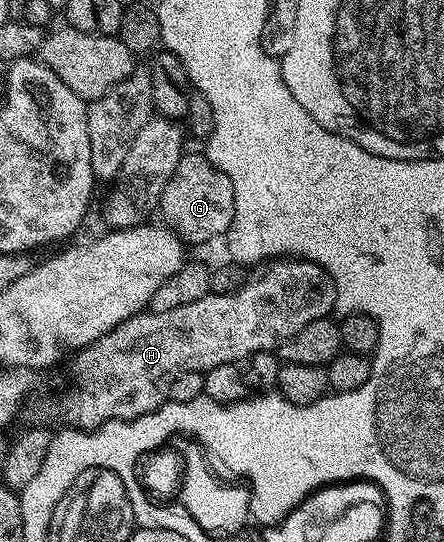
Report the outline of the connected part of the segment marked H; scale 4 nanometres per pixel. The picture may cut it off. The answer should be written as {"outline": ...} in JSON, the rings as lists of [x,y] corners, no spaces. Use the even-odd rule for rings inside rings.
{"outline":[[[283,258],[272,263],[268,272],[246,281],[242,288],[229,294],[208,295],[189,302],[189,306],[177,306],[177,310],[153,312],[144,310],[133,318],[121,322],[112,332],[97,338],[74,353],[75,385],[64,396],[59,396],[51,412],[63,426],[98,430],[113,420],[135,420],[149,412],[155,412],[168,403],[173,378],[190,372],[207,373],[217,366],[238,364],[259,352],[275,352],[297,330],[330,317],[336,311],[335,284],[329,274],[314,260]]]}

